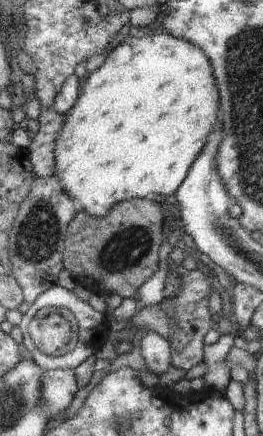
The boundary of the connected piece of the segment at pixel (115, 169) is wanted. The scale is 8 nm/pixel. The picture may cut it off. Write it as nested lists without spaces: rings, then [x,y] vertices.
[[[171,33],[151,34],[144,38],[131,35],[122,43],[118,43],[106,58],[105,63],[95,72],[89,74],[84,81],[83,94],[77,105],[68,113],[68,117],[57,137],[56,168],[54,175],[60,179],[65,191],[81,204],[92,216],[105,218],[110,211],[121,202],[137,198],[152,198],[154,195],[175,196],[189,177],[191,168],[198,160],[206,143],[216,131],[216,123],[222,107],[222,91],[218,84],[212,59],[208,53],[189,40],[175,37]]]

